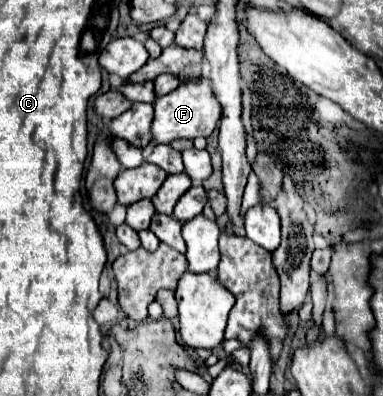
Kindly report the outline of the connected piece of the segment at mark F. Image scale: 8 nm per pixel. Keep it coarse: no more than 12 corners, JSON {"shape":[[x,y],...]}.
{"shape":[[208,77],[154,103],[154,143],[210,137],[222,105]]}

